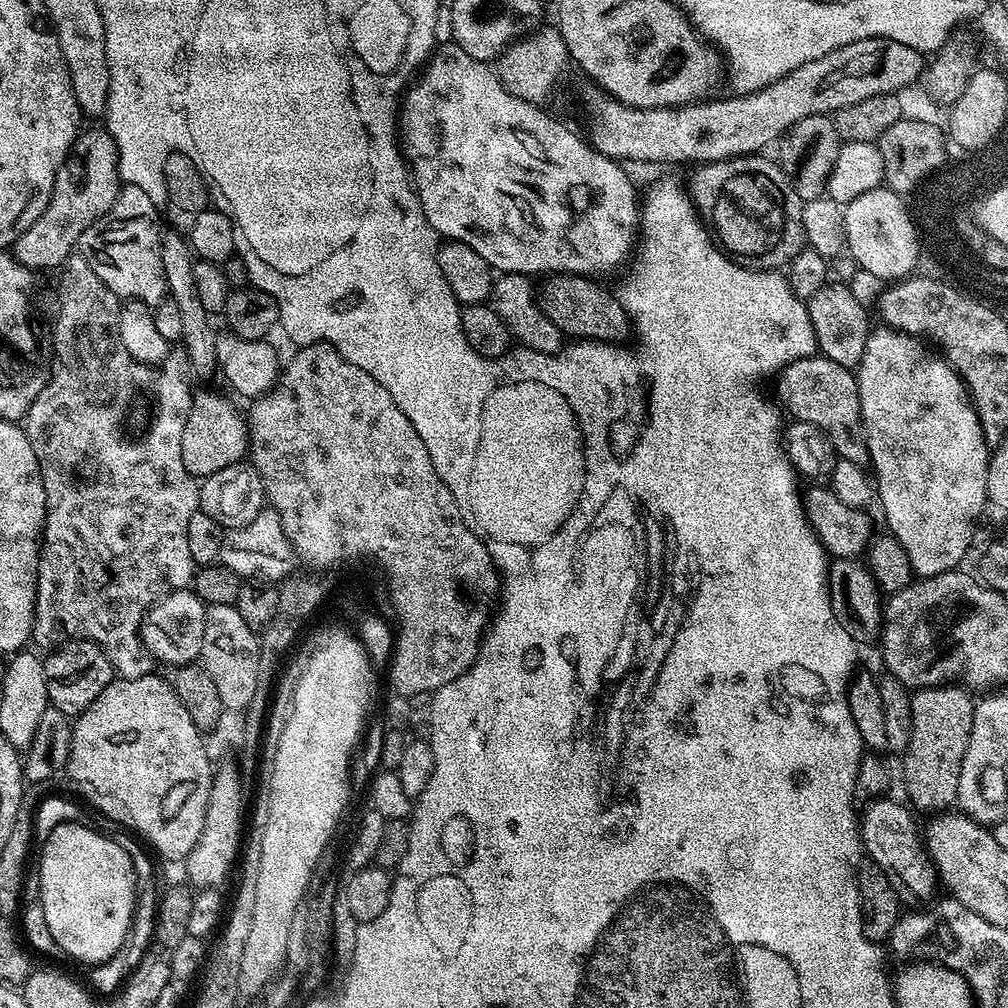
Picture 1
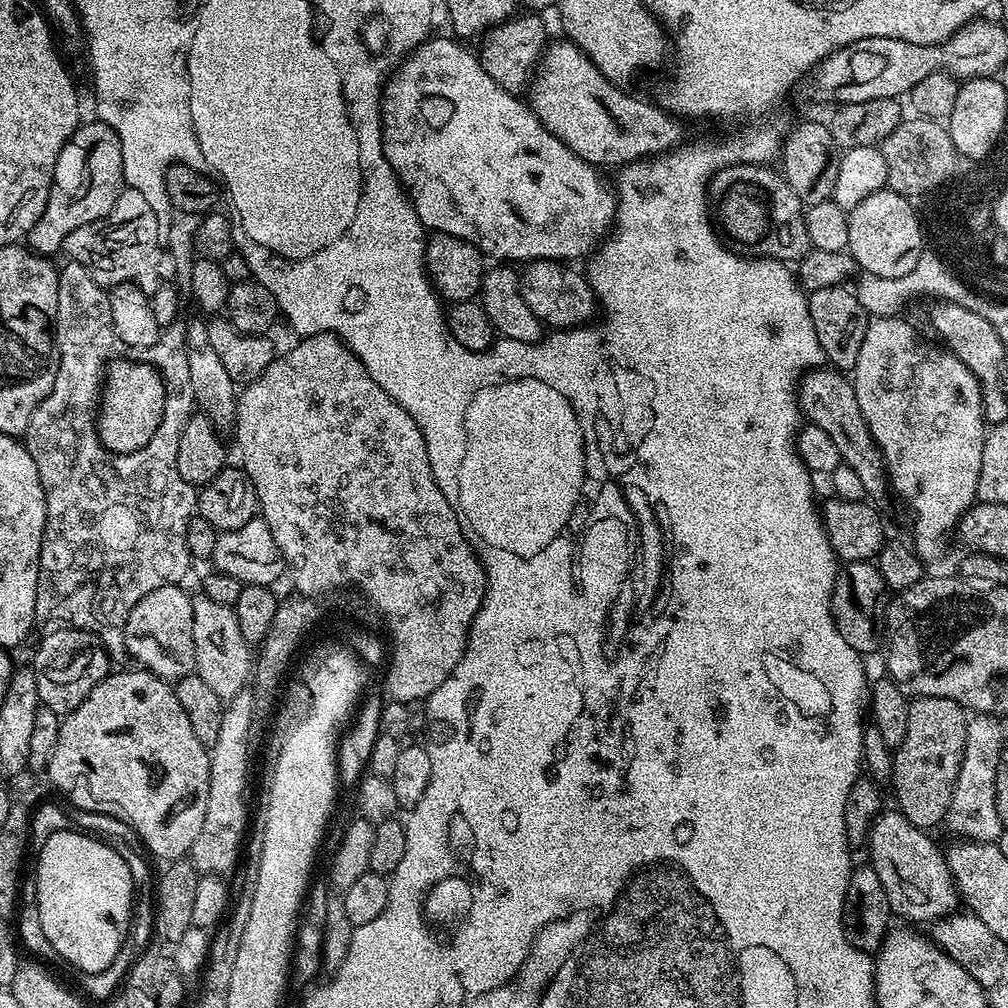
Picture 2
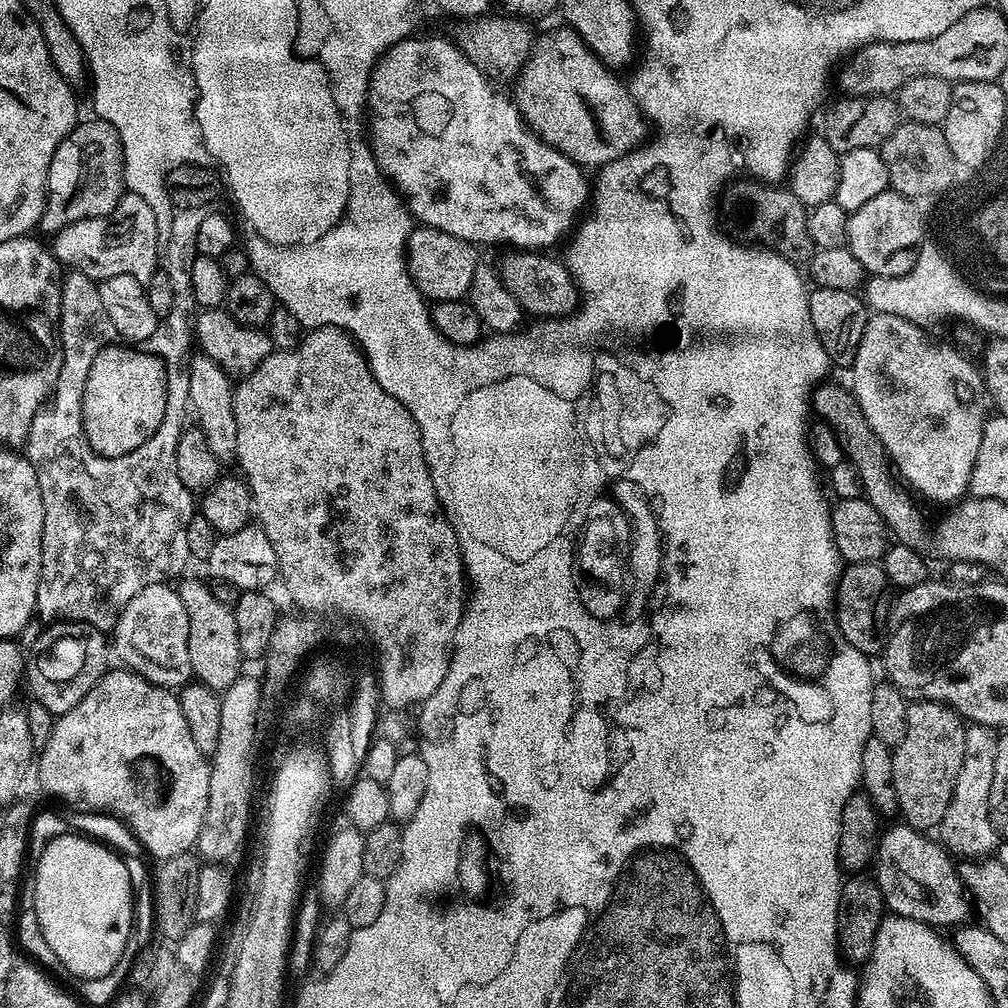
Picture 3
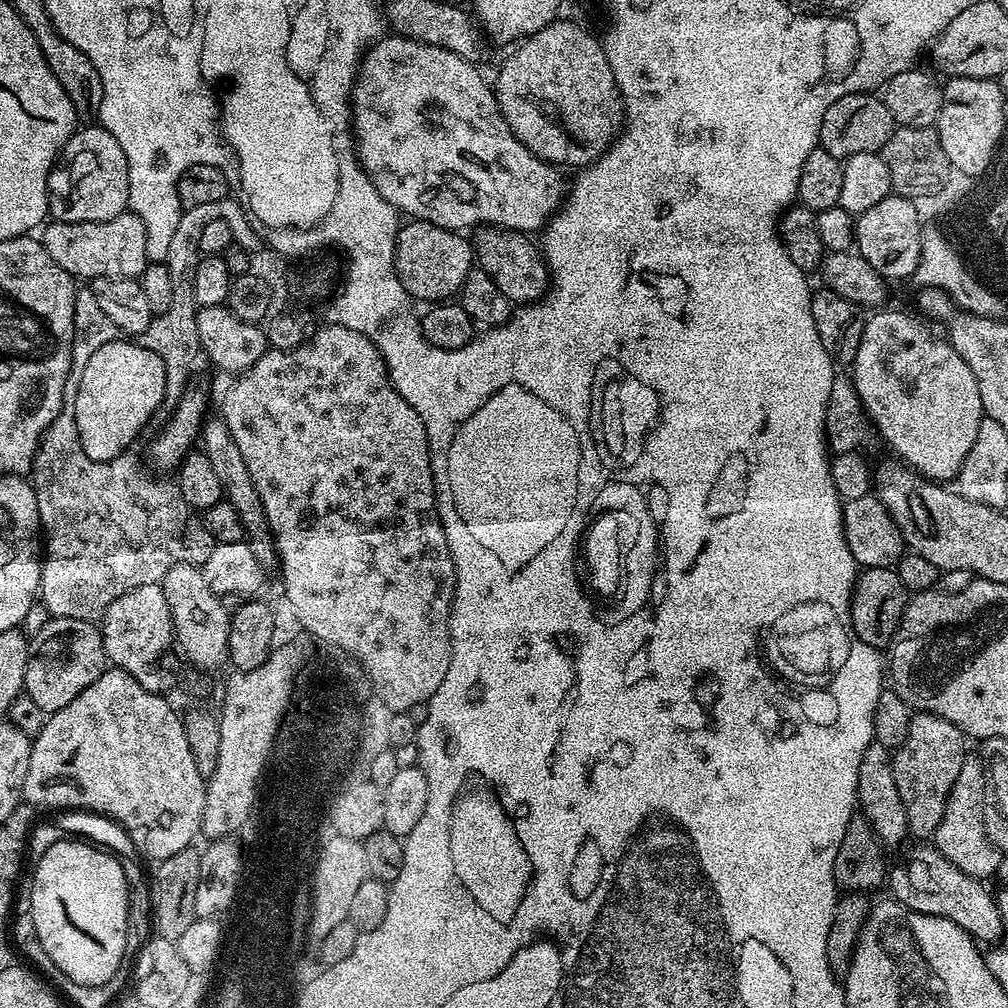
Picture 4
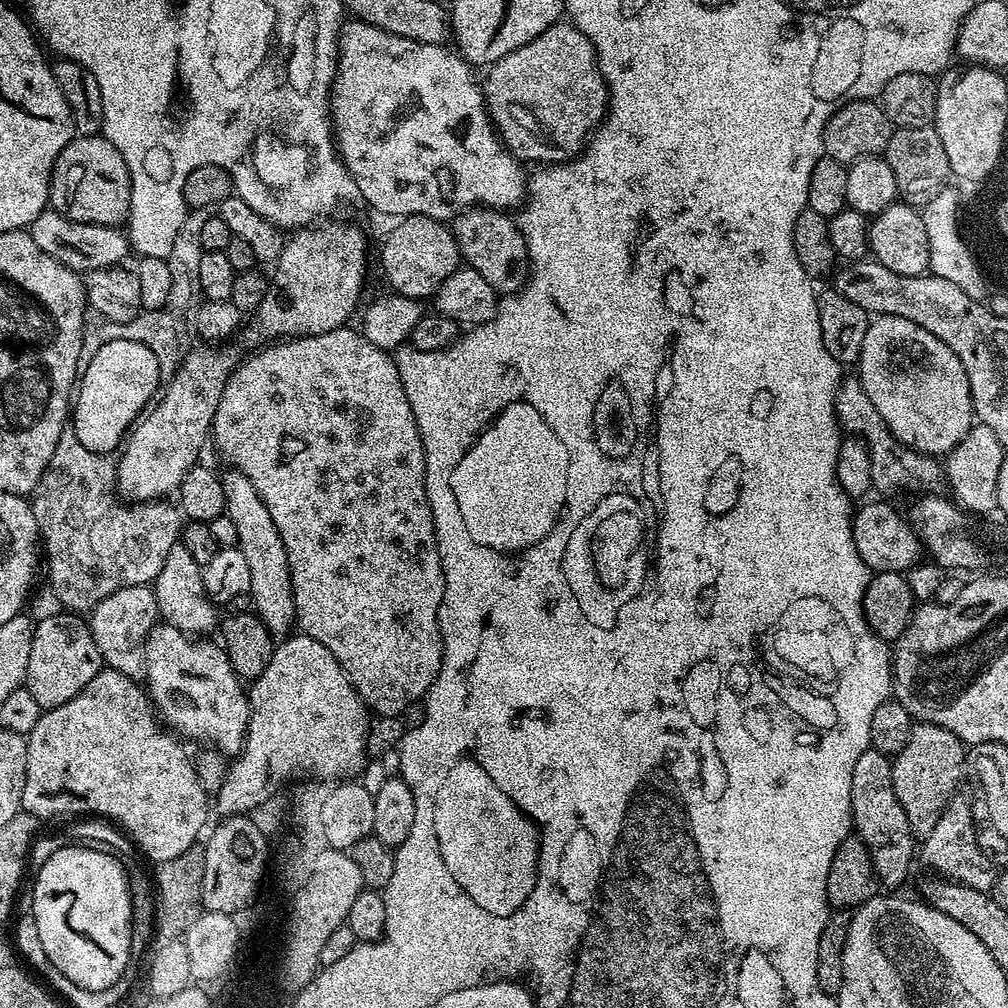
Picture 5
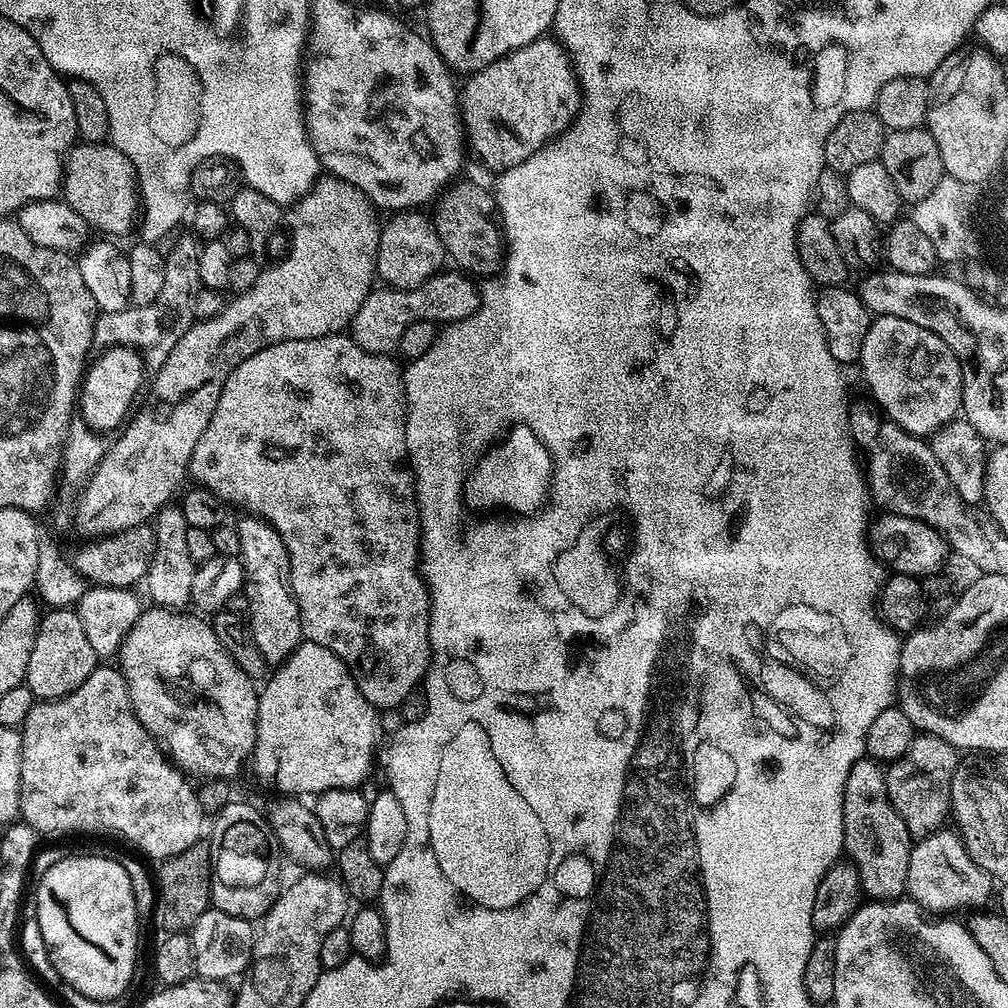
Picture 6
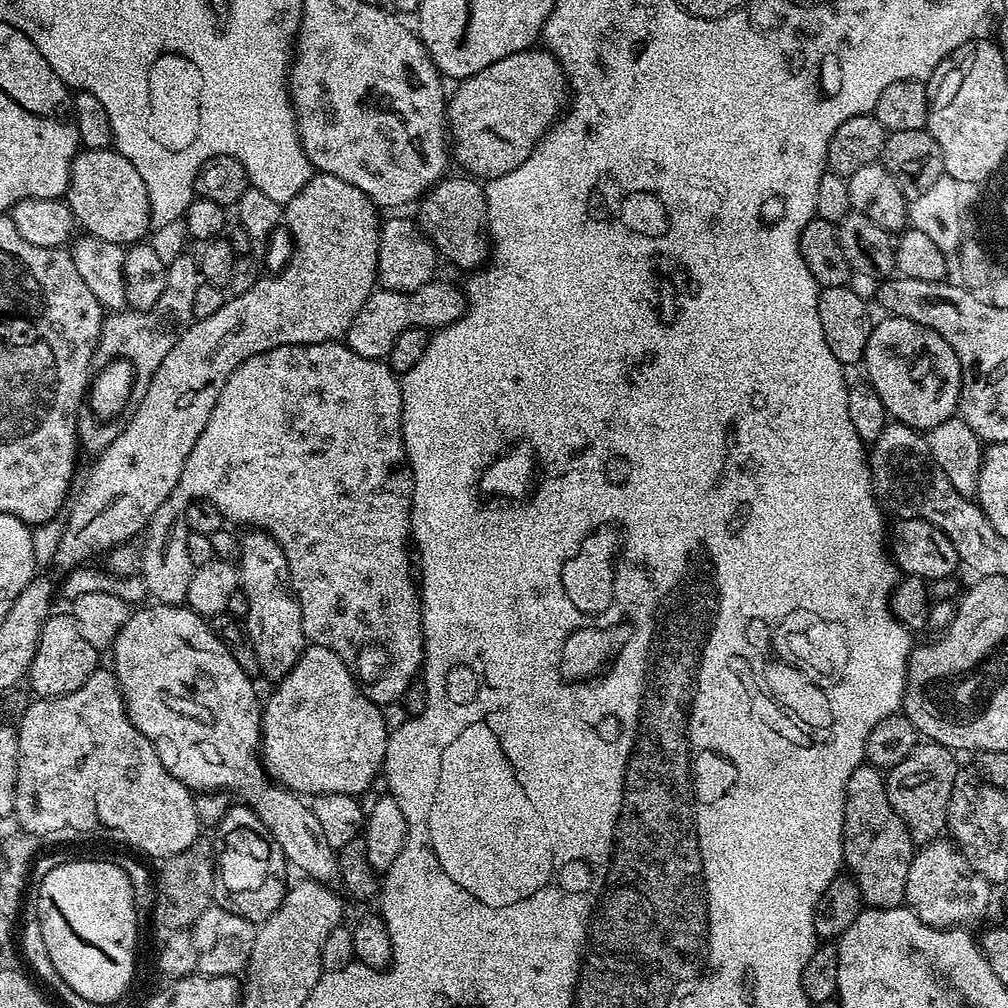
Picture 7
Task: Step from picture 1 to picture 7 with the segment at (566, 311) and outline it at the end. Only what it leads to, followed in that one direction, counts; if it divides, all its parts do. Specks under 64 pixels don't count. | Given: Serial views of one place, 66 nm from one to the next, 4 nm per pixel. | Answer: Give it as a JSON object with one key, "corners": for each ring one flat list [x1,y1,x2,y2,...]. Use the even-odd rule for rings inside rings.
{"corners":[[468,174,460,176,449,175,447,178,438,181,434,187,429,188,418,201,420,216,418,223,420,231,432,241,437,253,444,256,452,264,457,264,460,268,476,270,489,259,490,256,490,237,486,231,488,227,488,203,484,193,484,184,479,179,473,178]]}

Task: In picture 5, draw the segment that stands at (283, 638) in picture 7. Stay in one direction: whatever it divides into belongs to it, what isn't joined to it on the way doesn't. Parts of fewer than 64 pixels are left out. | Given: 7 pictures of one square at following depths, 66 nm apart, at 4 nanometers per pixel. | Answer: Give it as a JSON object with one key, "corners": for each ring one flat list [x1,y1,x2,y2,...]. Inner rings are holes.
{"corners":[[229,467,227,471,228,473,220,476,222,490,226,494,224,511,238,530,238,547,250,569,251,607,268,627,269,632,291,633,296,624,296,607,292,593,290,562,286,546,282,542,282,534,278,534,278,526,274,526,274,518,270,518,270,510,266,510,266,502,262,502,253,483,234,467]]}

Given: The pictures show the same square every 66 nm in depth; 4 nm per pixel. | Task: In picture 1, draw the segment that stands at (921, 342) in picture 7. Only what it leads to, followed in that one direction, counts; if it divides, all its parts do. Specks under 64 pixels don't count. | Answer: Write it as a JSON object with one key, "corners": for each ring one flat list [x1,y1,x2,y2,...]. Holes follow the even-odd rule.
{"corners":[[879,326,880,328,873,327,868,333,868,341,866,342,866,350,862,354,862,362,860,363,859,368,855,369,856,381,858,382,858,394,860,395,860,405,862,406,862,418,864,419,864,437,866,438,866,446,868,447,868,459,870,461,870,472,874,477,874,496,878,501,880,500,880,508,884,511,884,520,888,523,887,531,896,539,898,543,902,546,902,550,906,550,906,558,910,562,913,573,917,577,923,578,925,576,937,576,943,572,950,572,961,567,960,564,964,560,964,555,968,552,968,547,972,544,972,531,976,528,976,519,984,512,984,504,986,508,986,501,988,500,988,462,990,459,990,446,986,442,984,437,984,431,982,426,978,422,978,414,974,410,972,401,968,398,968,387,964,385,963,380,960,376,952,369,952,365,944,359,943,356,937,354,935,351,929,350,919,339,915,337,908,336,904,332,895,332,894,329,887,326]]}

